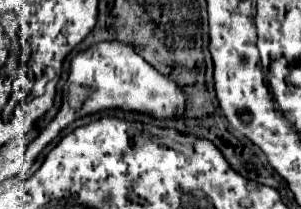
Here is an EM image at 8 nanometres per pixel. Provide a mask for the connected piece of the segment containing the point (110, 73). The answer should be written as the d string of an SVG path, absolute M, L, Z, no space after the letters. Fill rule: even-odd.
M99 43L91 49L77 53L71 61L71 73L65 85L63 105L57 117L41 131L33 141L33 163L37 155L73 121L103 111L103 109L121 109L149 115L153 119L181 119L185 113L187 97L183 89L169 77L153 69L143 57L139 57L129 45L123 43Z

